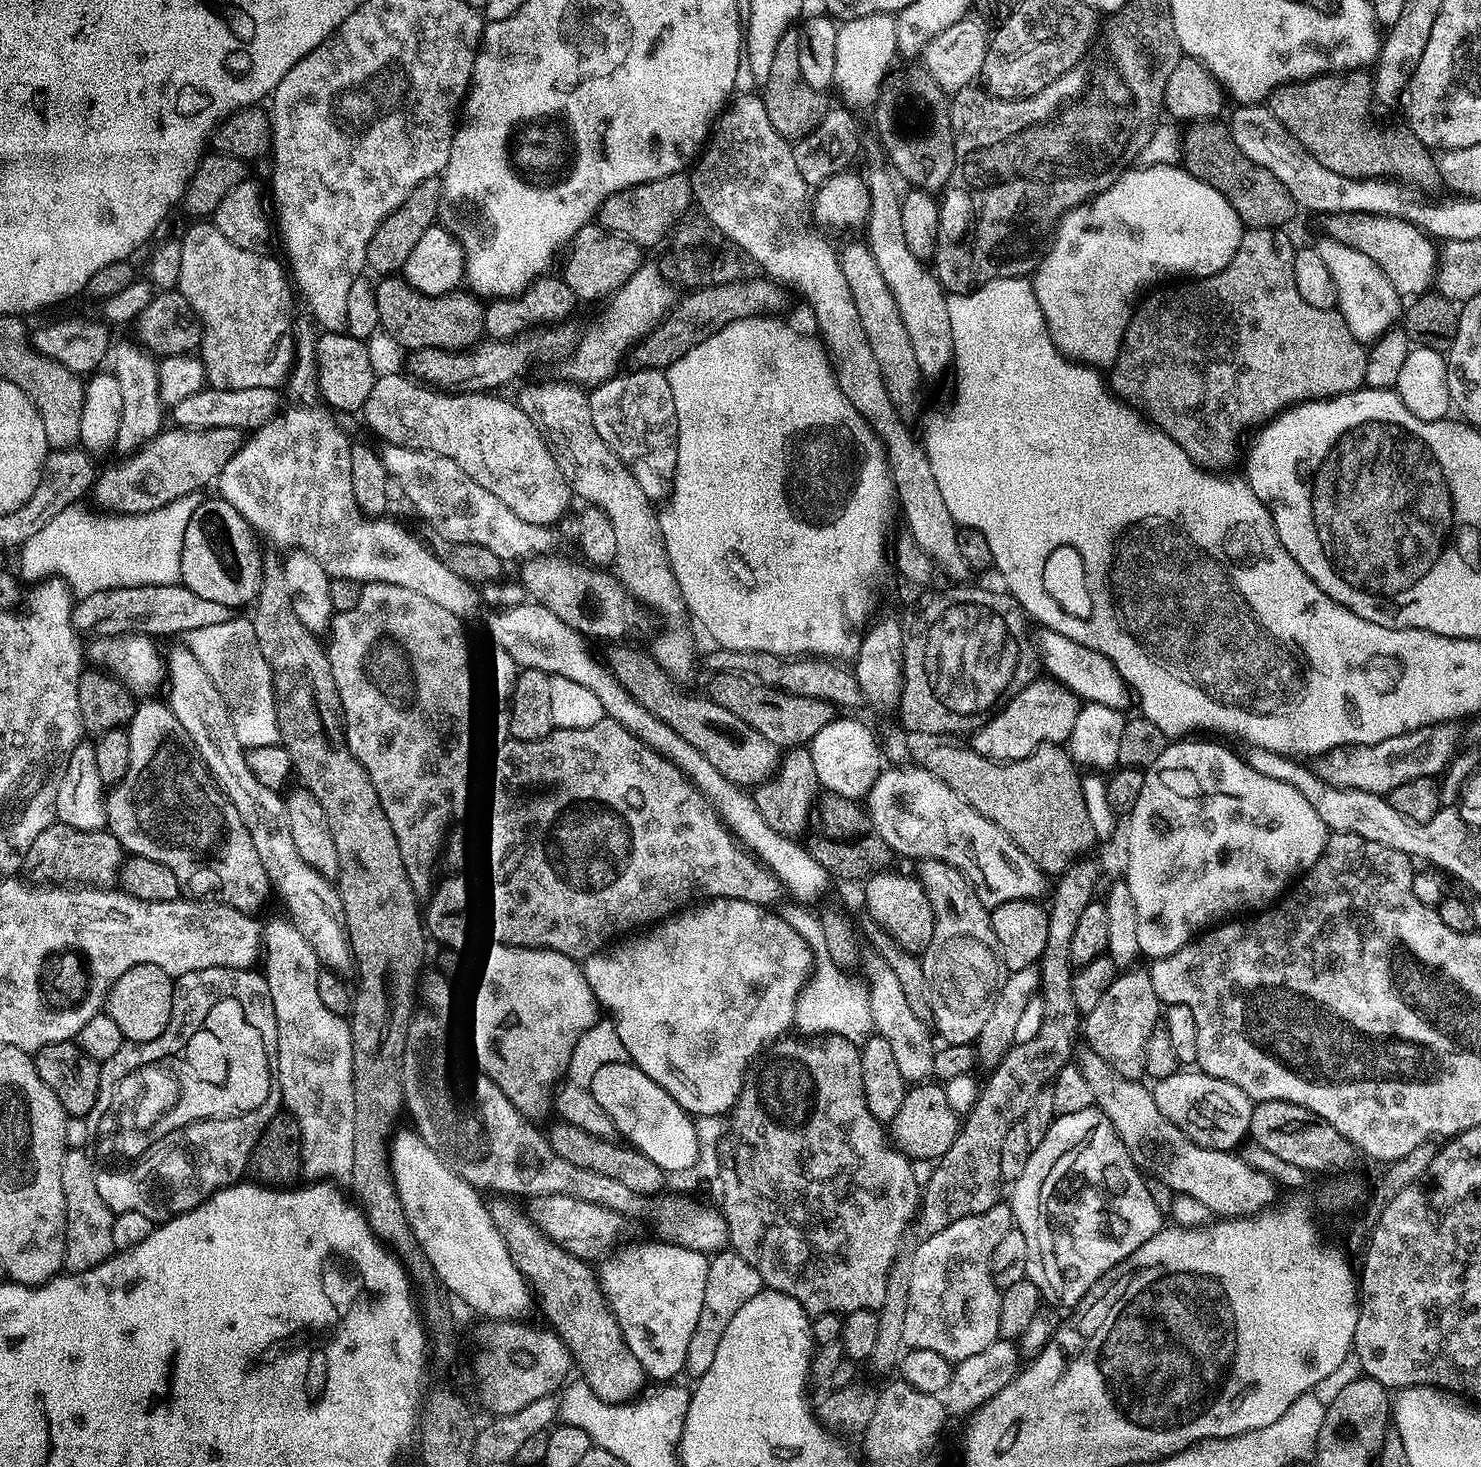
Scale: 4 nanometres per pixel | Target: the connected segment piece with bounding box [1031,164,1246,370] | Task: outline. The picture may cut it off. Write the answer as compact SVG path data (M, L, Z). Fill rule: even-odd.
M1149 164L1147 166L1136 166L1131 170L1121 172L1119 178L1105 192L1097 193L1091 200L1077 205L1076 208L1069 209L1060 217L1054 229L1054 235L1051 237L1050 247L1043 253L1042 259L1036 265L1035 273L1031 277L1032 289L1038 298L1038 306L1046 318L1046 326L1054 346L1065 358L1074 360L1078 364L1087 364L1097 370L1111 369L1112 363L1118 358L1120 347L1124 345L1126 326L1132 321L1132 313L1136 311L1142 293L1161 282L1167 281L1164 280L1167 276L1176 276L1172 278L1199 278L1210 274L1218 274L1228 265L1230 258L1234 258L1245 231L1245 225L1240 223L1240 216L1234 210L1234 206L1230 206L1230 202L1224 195L1211 188L1206 182L1194 178L1189 174L1188 169L1183 166Z

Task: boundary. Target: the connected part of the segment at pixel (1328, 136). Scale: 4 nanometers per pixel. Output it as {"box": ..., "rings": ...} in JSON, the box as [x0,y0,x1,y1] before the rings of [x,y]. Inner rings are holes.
{"box":[1266,70,1441,192],"rings":[[[1364,70],[1346,72],[1326,72],[1310,80],[1301,80],[1282,84],[1266,101],[1266,106],[1286,126],[1286,130],[1307,150],[1326,170],[1342,174],[1342,178],[1351,180],[1379,180],[1391,178],[1401,185],[1413,184],[1424,192],[1432,192],[1441,187],[1440,166],[1433,149],[1425,146],[1406,126],[1400,128],[1379,128],[1368,121],[1368,100],[1371,97],[1373,77]]]}

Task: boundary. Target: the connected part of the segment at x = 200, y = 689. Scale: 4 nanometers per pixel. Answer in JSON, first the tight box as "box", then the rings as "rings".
{"box":[166,650,354,974],"rings":[[[181,650],[167,657],[166,680],[169,685],[172,683],[172,693],[166,697],[168,707],[174,718],[182,722],[186,734],[190,734],[190,742],[208,767],[208,773],[216,785],[223,790],[234,810],[238,810],[238,818],[242,818],[250,842],[254,842],[254,850],[264,867],[263,875],[266,880],[268,876],[273,890],[280,895],[288,911],[287,919],[298,930],[298,934],[302,934],[310,950],[327,971],[343,974],[347,968],[353,967],[354,961],[348,932],[338,915],[340,897],[337,889],[325,873],[302,862],[302,854],[294,850],[294,838],[290,838],[290,826],[281,793],[276,793],[275,787],[262,786],[262,782],[250,774],[244,757],[245,749],[240,747],[234,734],[232,720],[228,717],[228,706],[216,689],[213,677],[202,670],[193,652]]]}

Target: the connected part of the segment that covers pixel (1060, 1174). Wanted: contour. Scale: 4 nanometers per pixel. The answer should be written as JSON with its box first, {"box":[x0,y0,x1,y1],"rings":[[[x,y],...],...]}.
{"box":[1011,1106,1162,1306],"rings":[[[1095,1106],[1086,1110],[1078,1110],[1078,1114],[1056,1116],[1044,1132],[1042,1142],[1038,1142],[1038,1146],[1032,1150],[1030,1162],[1026,1162],[1026,1170],[1022,1170],[1022,1178],[1015,1180],[1011,1188],[1012,1218],[1015,1227],[1020,1228],[1022,1234],[1026,1234],[1026,1277],[1036,1283],[1040,1295],[1045,1301],[1053,1300],[1056,1304],[1075,1306],[1087,1294],[1090,1286],[1094,1286],[1094,1282],[1098,1282],[1098,1278],[1102,1278],[1102,1274],[1106,1274],[1114,1266],[1118,1266],[1118,1262],[1130,1258],[1130,1254],[1134,1254],[1134,1250],[1138,1250],[1138,1246],[1142,1246],[1142,1242],[1154,1238],[1154,1234],[1159,1232],[1162,1227],[1162,1221],[1160,1221],[1162,1213],[1157,1206],[1154,1206],[1154,1199],[1146,1188],[1146,1179],[1142,1175],[1141,1169],[1136,1167],[1126,1146],[1118,1138],[1110,1118],[1106,1118],[1106,1114]]]}

